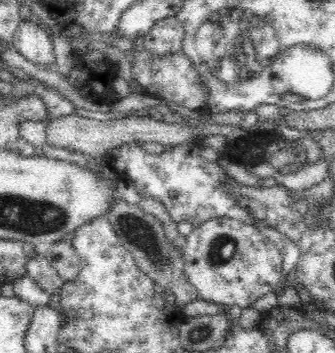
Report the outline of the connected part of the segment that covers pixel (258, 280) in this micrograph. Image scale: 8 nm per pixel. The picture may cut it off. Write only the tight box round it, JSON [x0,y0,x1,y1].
[183,217,285,308]

